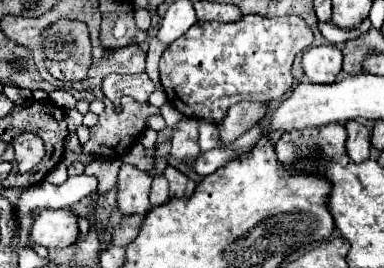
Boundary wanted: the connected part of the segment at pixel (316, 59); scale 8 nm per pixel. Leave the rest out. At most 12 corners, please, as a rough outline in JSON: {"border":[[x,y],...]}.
{"border":[[312,46],[302,56],[310,82],[332,84],[342,70],[336,46]]}

